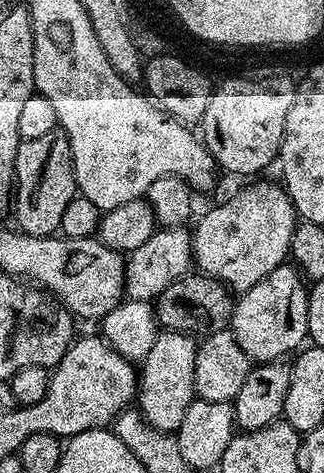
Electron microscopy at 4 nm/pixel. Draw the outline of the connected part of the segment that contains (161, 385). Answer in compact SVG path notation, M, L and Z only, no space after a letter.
M162 331L156 343L152 343L152 351L148 351L146 358L141 361L136 408L152 428L173 434L180 427L184 411L196 400L194 372L197 354L198 341L190 334Z

